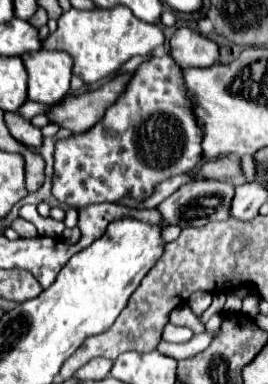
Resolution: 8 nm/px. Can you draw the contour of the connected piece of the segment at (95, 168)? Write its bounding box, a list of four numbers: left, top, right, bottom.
[52,54,204,210]

